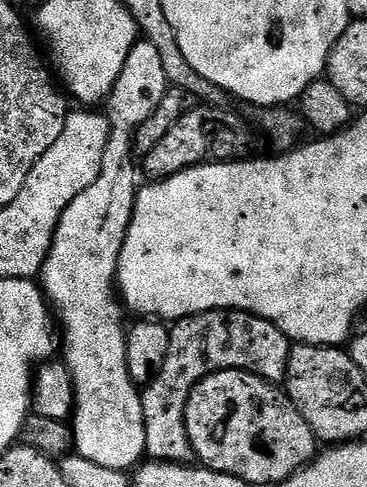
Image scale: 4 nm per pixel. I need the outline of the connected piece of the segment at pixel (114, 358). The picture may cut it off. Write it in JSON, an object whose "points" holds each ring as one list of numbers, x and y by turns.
{"points":[[145,39,136,40,129,51,129,59,125,59,125,67,121,67,121,75,117,77,117,83,105,102,105,112,111,120,112,131,105,159,101,159,101,175,97,175,97,183,93,183,93,187,85,187,85,191,81,191,81,195,77,195,77,199,73,199,73,203,65,207,55,228,51,250,45,259,41,274,41,288,61,326,61,357,75,384,74,450,101,467,124,471,134,470,144,460,147,444,143,394,140,386,136,385,135,380,129,375,127,362,129,329,126,324,123,326,125,309,117,292,119,256,125,243,125,235,129,231,129,223,133,219,135,197,141,188,141,169,134,150,135,133,141,127,141,123,145,123,145,119,149,119,149,115,157,111,168,88,165,66,161,63,161,54,157,47,153,47,153,43]]}

